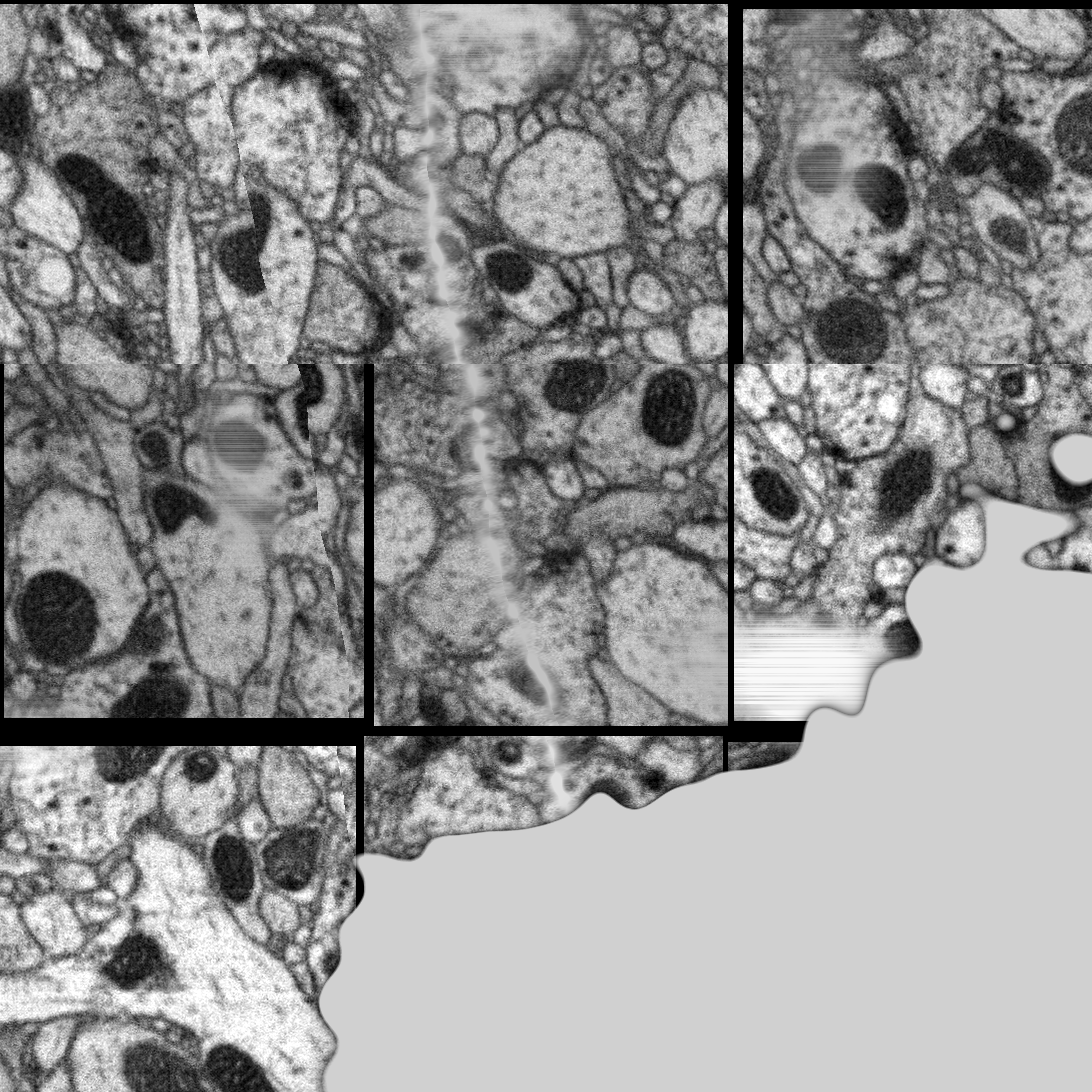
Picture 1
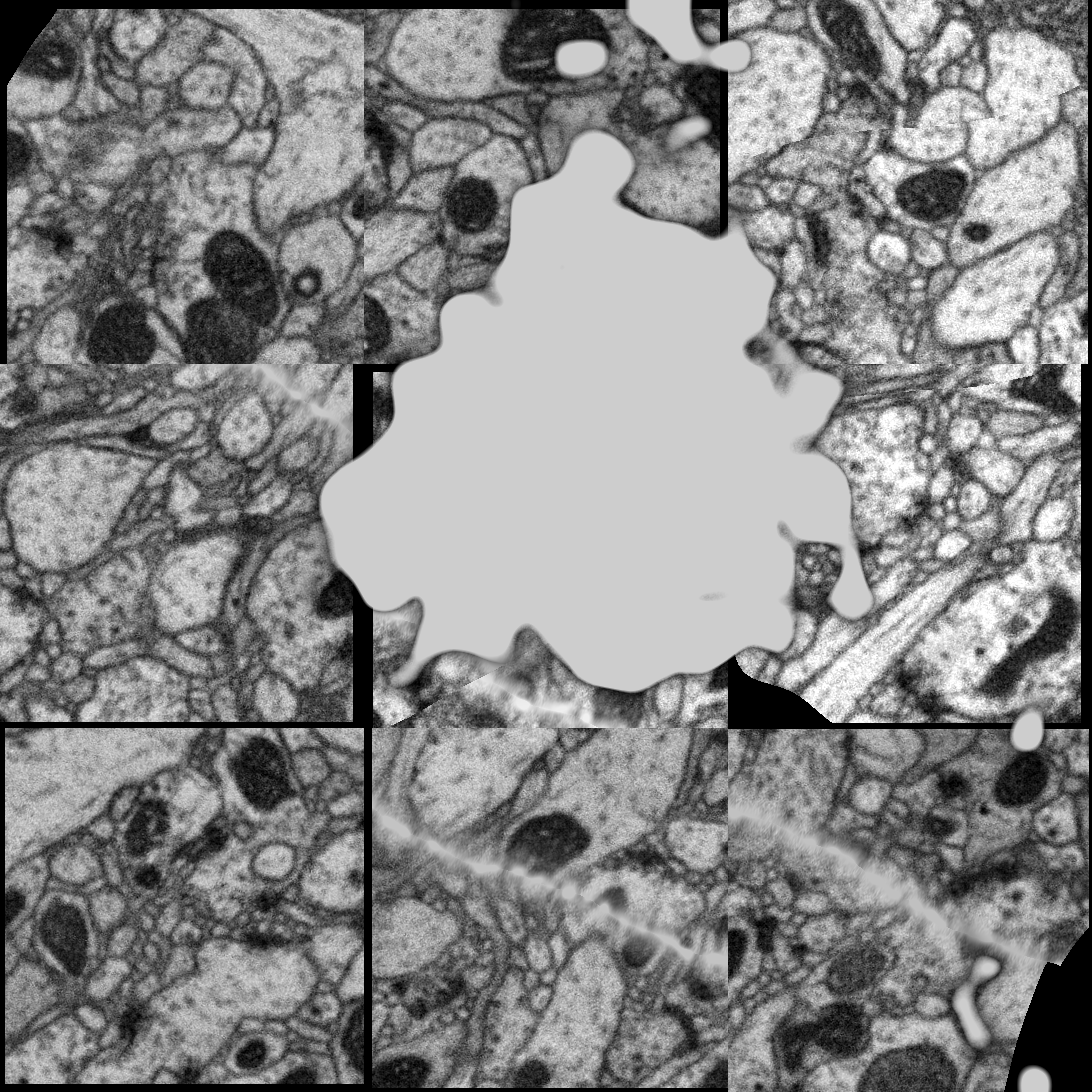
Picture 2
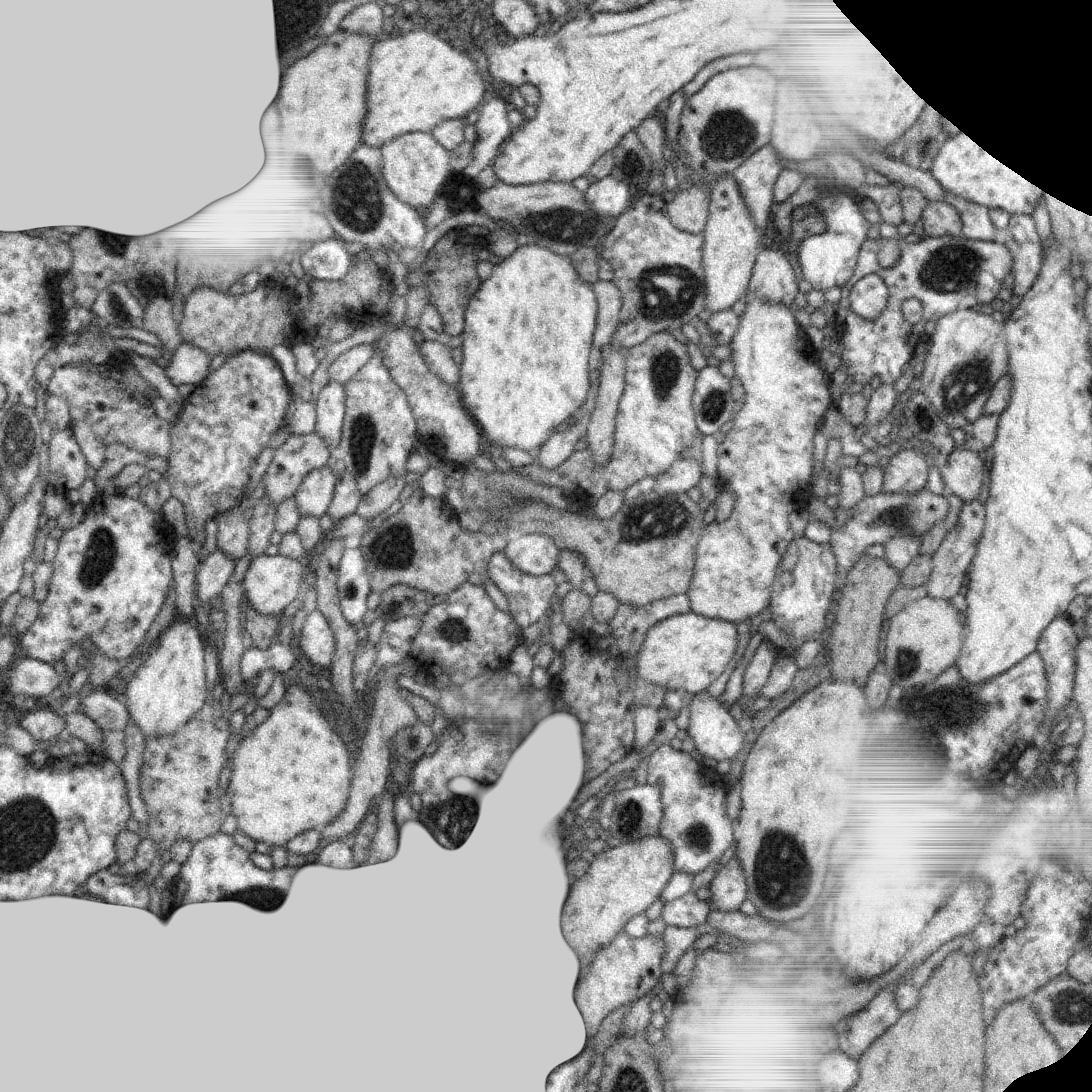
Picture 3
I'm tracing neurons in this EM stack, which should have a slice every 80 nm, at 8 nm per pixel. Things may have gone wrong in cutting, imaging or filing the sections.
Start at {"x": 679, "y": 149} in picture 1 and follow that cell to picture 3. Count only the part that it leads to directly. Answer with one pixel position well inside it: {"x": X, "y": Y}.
{"x": 171, "y": 687}

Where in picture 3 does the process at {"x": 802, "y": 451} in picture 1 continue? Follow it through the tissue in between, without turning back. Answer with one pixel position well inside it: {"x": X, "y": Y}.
{"x": 331, "y": 412}

